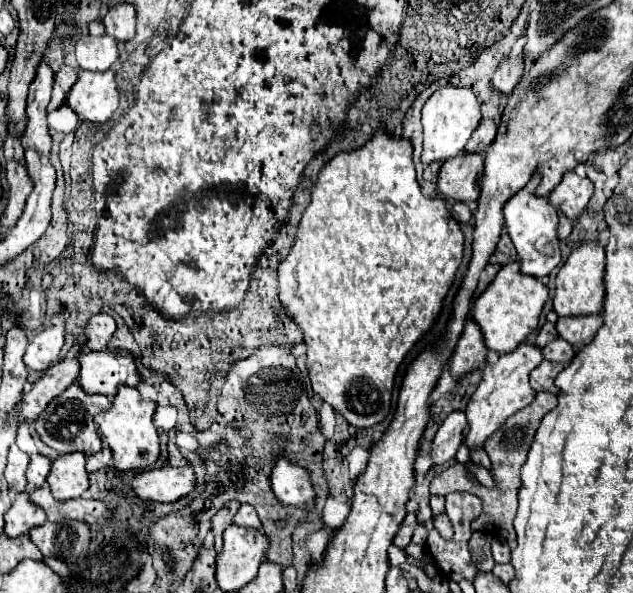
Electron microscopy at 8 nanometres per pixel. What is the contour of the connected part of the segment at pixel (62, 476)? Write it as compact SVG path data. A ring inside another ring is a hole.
M83 453L59 455L51 465L47 483L57 501L69 501L81 497L89 489L85 455Z

